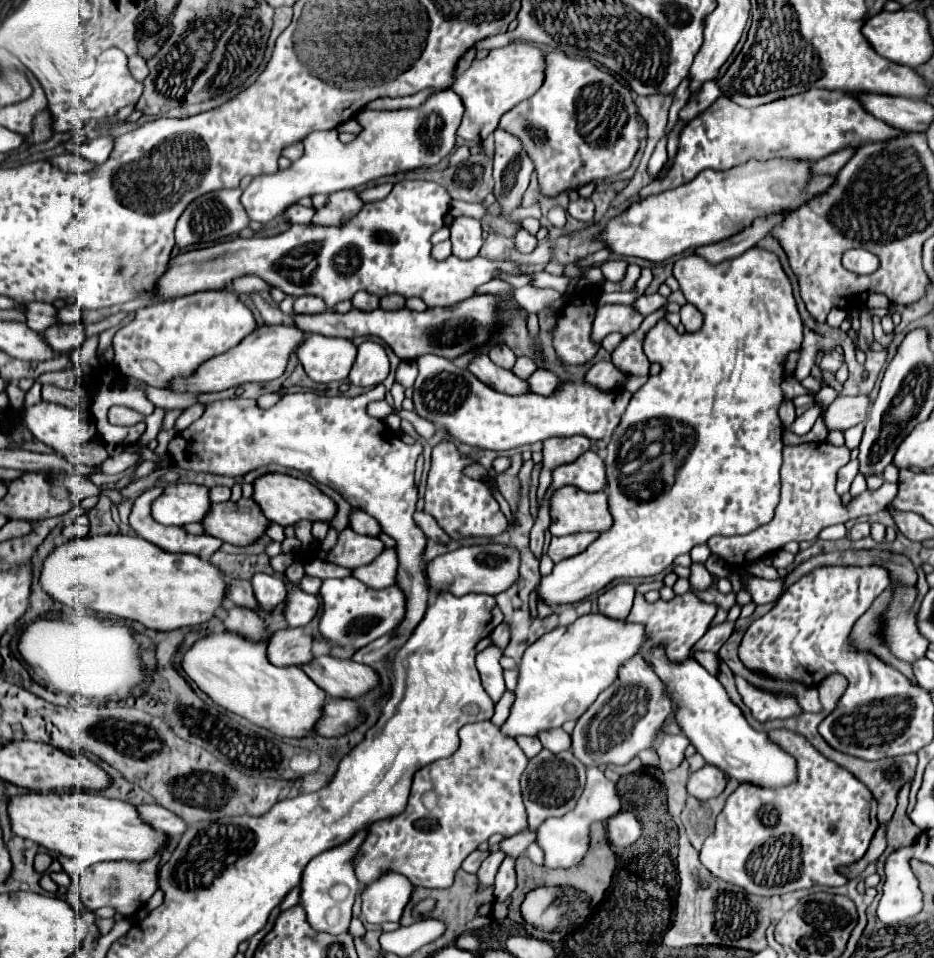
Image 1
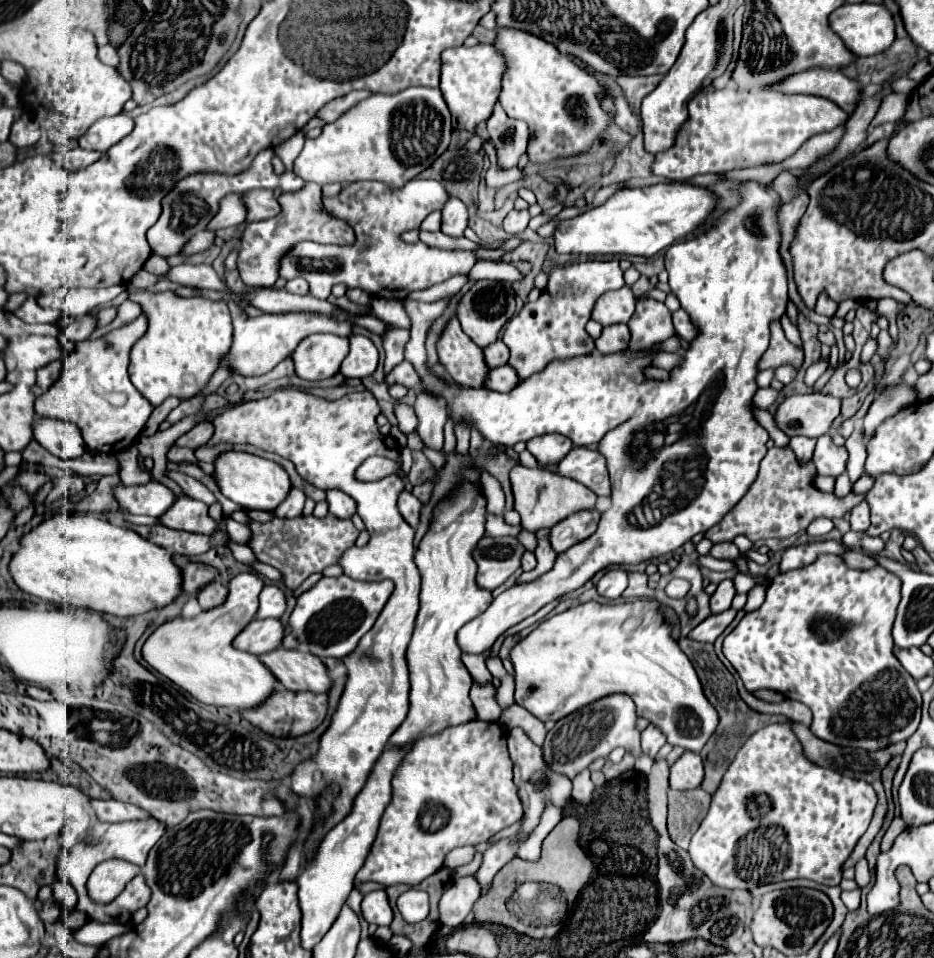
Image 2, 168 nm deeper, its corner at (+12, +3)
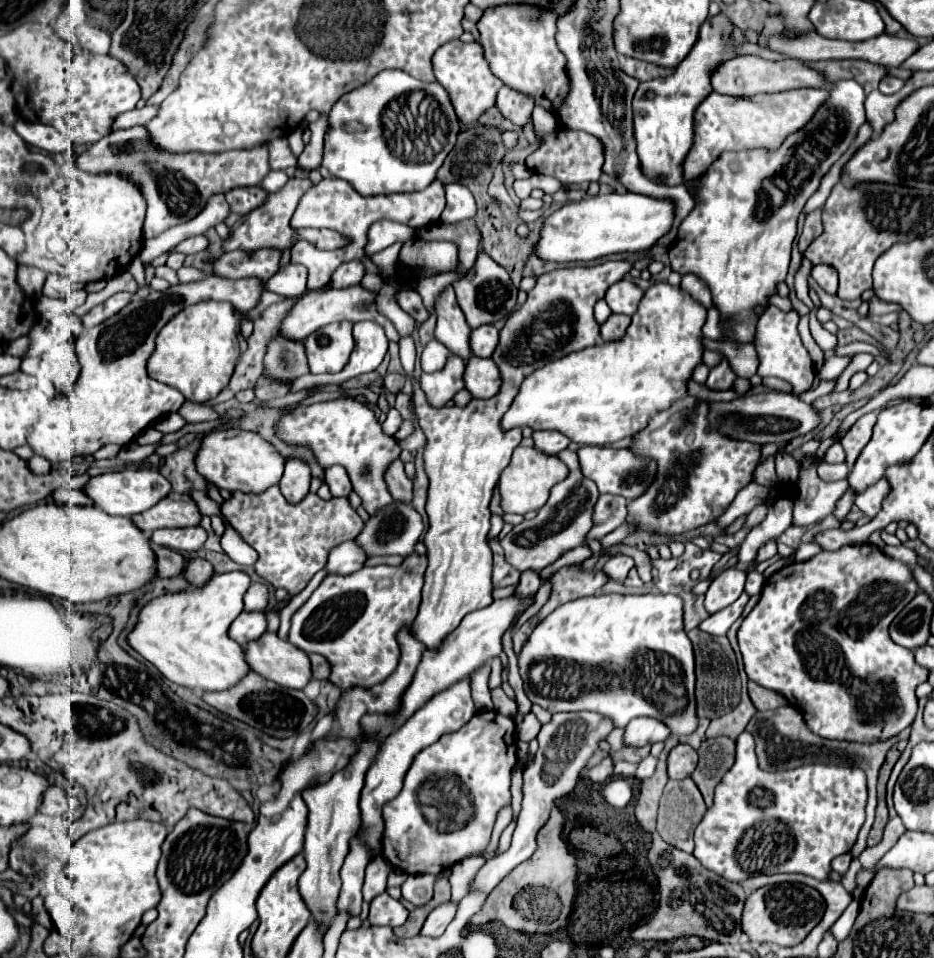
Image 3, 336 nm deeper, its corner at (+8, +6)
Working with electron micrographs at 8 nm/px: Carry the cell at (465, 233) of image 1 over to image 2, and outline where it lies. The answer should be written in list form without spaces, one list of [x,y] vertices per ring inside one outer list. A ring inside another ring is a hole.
[[[450,198],[442,208],[442,232],[452,238],[462,238],[468,226],[468,210],[458,198]]]

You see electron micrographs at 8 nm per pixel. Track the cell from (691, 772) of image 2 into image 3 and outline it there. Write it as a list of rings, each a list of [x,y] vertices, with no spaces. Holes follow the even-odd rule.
[[[678,743],[670,753],[668,753],[668,775],[670,779],[686,779],[694,771],[698,763],[698,755],[690,745]]]

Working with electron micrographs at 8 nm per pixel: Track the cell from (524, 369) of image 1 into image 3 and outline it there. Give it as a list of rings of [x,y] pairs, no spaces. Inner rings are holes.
[[[482,325],[470,333],[470,351],[478,357],[490,357],[498,345],[498,329],[494,325]]]

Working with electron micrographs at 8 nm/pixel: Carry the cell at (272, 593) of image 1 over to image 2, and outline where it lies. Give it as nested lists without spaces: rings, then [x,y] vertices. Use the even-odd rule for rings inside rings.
[[[256,572],[234,576],[230,580],[228,598],[222,606],[202,612],[196,618],[174,618],[172,622],[162,624],[144,642],[144,660],[176,686],[190,692],[198,702],[234,710],[254,710],[254,706],[260,706],[268,694],[276,690],[278,682],[258,656],[236,650],[232,642],[240,630],[256,620],[262,586],[264,580]]]

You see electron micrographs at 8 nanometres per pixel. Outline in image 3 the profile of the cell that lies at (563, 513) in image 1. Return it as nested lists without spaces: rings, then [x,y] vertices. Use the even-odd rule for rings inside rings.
[[[516,447],[510,465],[502,471],[500,481],[498,481],[498,491],[500,491],[500,507],[504,513],[528,513],[528,511],[538,511],[552,489],[558,481],[568,477],[568,467],[558,459],[558,455],[546,455],[534,447]]]

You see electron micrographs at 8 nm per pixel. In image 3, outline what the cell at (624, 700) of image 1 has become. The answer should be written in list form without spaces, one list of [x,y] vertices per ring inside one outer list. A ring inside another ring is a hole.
[[[554,713],[550,723],[542,725],[538,733],[540,749],[534,757],[534,763],[524,769],[524,787],[522,787],[522,811],[518,817],[518,827],[512,837],[512,845],[508,851],[500,853],[498,857],[484,863],[484,867],[476,873],[476,877],[470,883],[470,893],[490,893],[516,865],[530,859],[536,851],[536,833],[538,829],[548,821],[550,811],[556,807],[556,799],[568,795],[576,781],[578,773],[584,769],[590,755],[598,749],[598,741],[606,739],[606,735],[612,731],[612,723],[608,719],[602,719],[598,713]]]

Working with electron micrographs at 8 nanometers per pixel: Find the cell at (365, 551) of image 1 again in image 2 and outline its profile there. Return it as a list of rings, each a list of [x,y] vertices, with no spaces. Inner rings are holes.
[[[328,514],[326,518],[298,516],[292,520],[274,516],[274,520],[268,524],[252,522],[250,530],[252,530],[250,548],[254,550],[256,558],[264,564],[278,568],[284,574],[284,584],[288,588],[298,588],[310,574],[322,572],[326,566],[338,564],[340,554],[352,548],[360,534],[352,520],[338,520],[332,514]]]

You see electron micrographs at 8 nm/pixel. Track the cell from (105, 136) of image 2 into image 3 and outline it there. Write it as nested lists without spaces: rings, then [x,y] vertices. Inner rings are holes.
[[[146,105],[142,109],[132,109],[122,113],[116,121],[112,129],[128,129],[134,125],[146,125],[150,119],[154,119],[154,115],[158,115],[158,105]]]

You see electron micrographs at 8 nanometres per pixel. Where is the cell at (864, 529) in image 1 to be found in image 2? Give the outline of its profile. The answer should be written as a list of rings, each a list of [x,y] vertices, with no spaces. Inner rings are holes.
[[[866,502],[854,506],[854,510],[850,512],[850,526],[856,532],[858,530],[868,530],[868,526],[870,526],[870,510],[868,510]]]

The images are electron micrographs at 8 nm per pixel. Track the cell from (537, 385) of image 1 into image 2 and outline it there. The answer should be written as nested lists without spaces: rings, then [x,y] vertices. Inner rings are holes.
[[[510,364],[490,370],[486,388],[498,390],[498,392],[510,392],[514,386],[518,386],[518,374],[514,374],[514,368]]]

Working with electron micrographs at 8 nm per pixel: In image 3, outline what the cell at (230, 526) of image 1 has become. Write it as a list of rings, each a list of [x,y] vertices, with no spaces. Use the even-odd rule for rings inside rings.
[[[168,493],[156,507],[132,515],[132,523],[144,531],[152,533],[160,527],[192,527],[200,525],[200,513],[196,503],[184,493]]]

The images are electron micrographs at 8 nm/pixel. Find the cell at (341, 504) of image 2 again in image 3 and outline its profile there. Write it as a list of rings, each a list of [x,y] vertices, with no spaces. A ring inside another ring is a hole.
[[[334,465],[334,467],[328,467],[326,471],[326,483],[330,487],[330,493],[334,497],[348,497],[348,493],[352,491],[352,483],[348,479],[348,473],[342,465]]]

